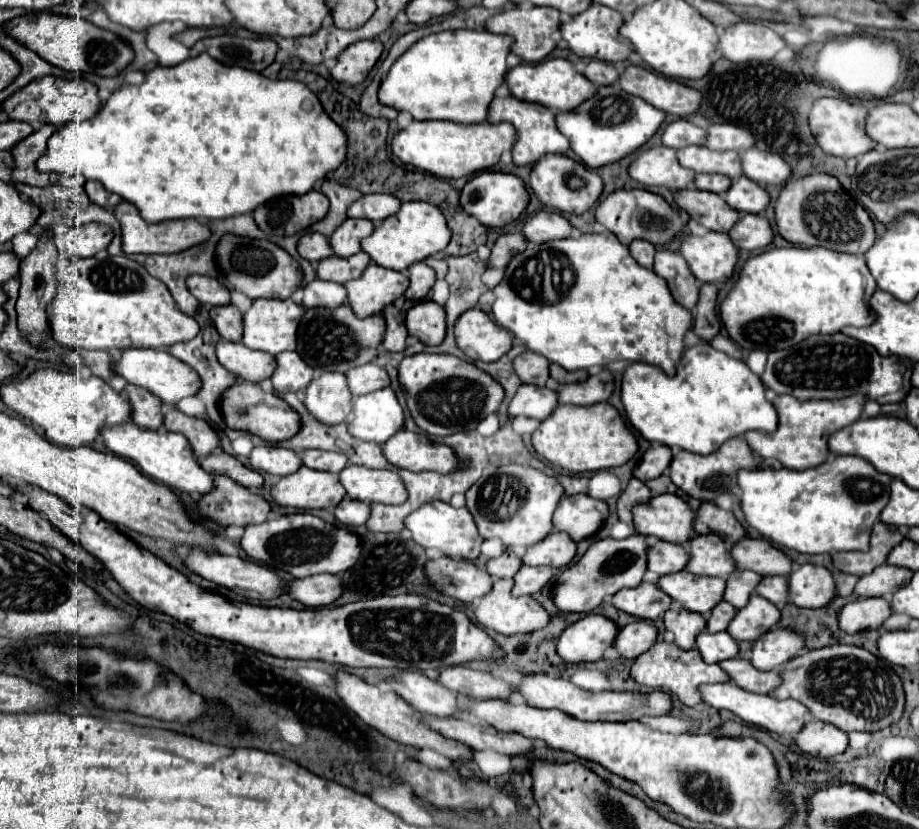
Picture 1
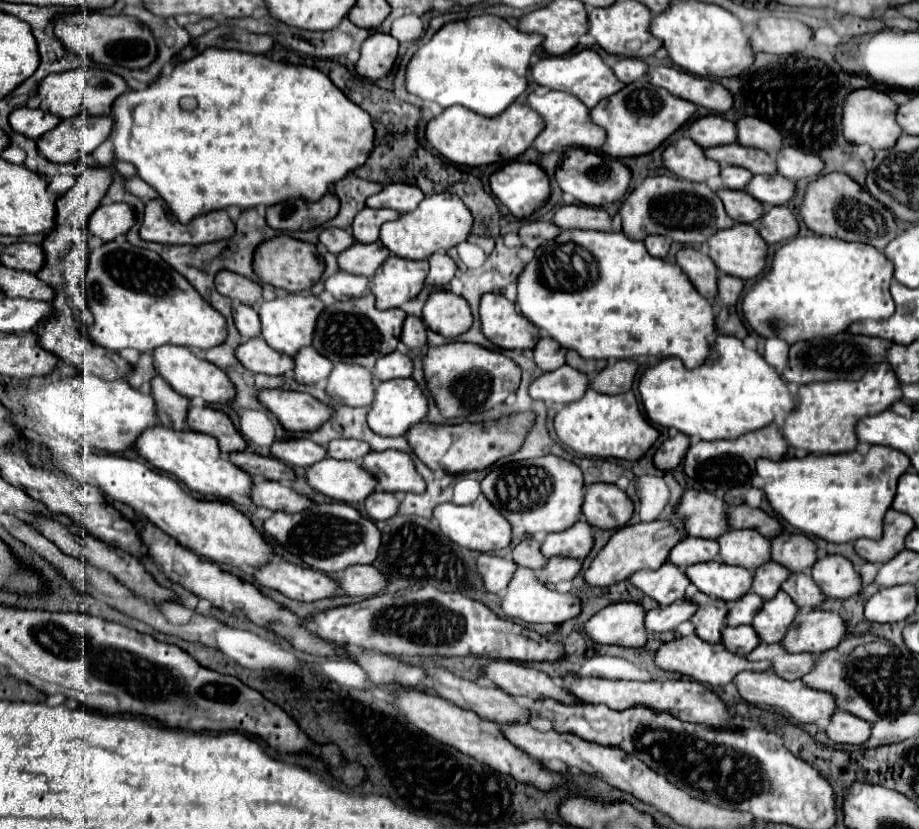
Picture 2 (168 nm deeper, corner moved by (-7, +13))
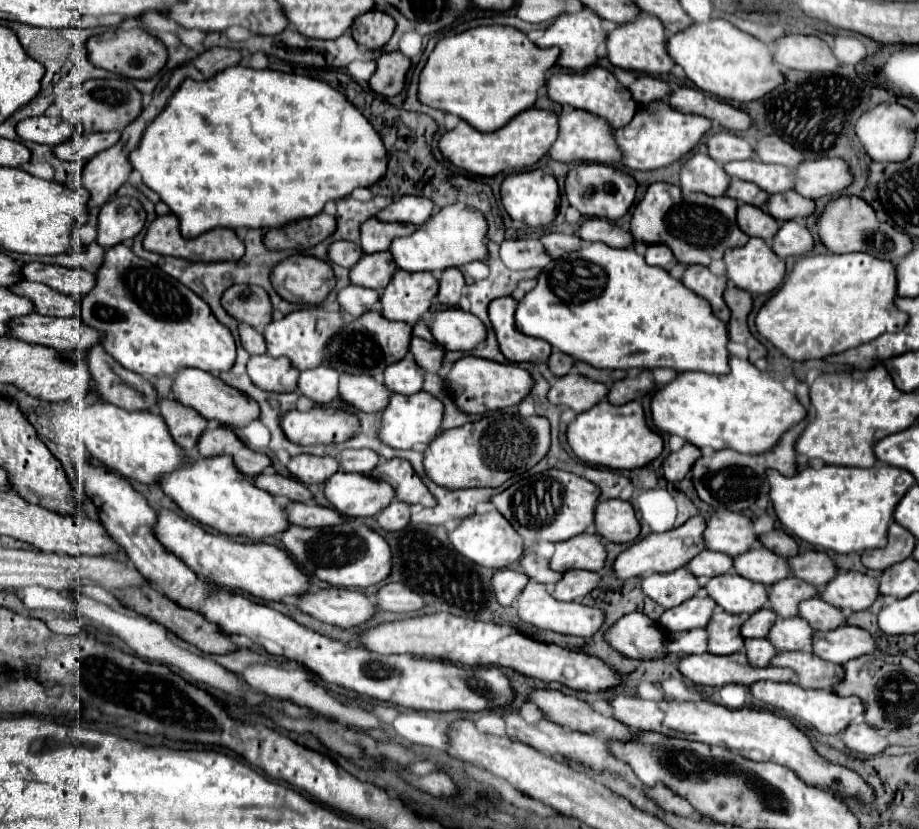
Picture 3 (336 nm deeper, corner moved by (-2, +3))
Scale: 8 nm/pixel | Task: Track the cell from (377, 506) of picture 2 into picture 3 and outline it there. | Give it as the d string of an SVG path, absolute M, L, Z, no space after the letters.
M394 500L388 508L384 508L384 510L376 516L376 520L378 520L378 524L380 524L386 532L398 532L398 530L402 530L402 528L408 526L410 516L412 516L410 506L408 506L406 502Z

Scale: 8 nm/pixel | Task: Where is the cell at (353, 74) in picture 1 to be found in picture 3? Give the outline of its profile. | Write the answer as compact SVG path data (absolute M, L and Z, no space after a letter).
M388 52L378 58L378 70L370 80L370 88L380 96L398 96L404 90L406 74L412 62L402 52Z

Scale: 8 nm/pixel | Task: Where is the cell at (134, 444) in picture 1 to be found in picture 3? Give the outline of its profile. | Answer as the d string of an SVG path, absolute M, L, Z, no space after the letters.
M230 456L198 458L194 464L184 464L180 470L162 478L160 486L186 516L232 538L242 536L252 542L262 542L282 534L290 526L284 506L278 504L272 494L256 488L248 476L238 472Z

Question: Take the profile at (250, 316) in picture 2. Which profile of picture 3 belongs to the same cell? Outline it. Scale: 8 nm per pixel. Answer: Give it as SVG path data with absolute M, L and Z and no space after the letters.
M238 324L240 330L240 342L248 350L248 354L266 354L266 342L260 330L248 326L248 324Z

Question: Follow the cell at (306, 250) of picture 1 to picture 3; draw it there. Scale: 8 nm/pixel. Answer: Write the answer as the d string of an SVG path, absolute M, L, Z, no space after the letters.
M334 242L328 250L328 258L330 262L344 266L344 268L352 268L360 258L362 258L364 250L356 244L356 242Z

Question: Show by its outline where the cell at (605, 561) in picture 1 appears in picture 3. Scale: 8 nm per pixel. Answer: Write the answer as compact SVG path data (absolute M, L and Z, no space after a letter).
M698 514L698 516L692 516L686 524L678 526L678 528L672 528L662 534L648 534L644 540L636 542L632 548L628 548L626 552L622 552L616 558L614 570L620 578L632 578L632 576L644 578L652 572L678 570L678 568L686 566L694 556L698 556L706 548L706 542L702 542L704 530L706 530L706 518L702 514Z

